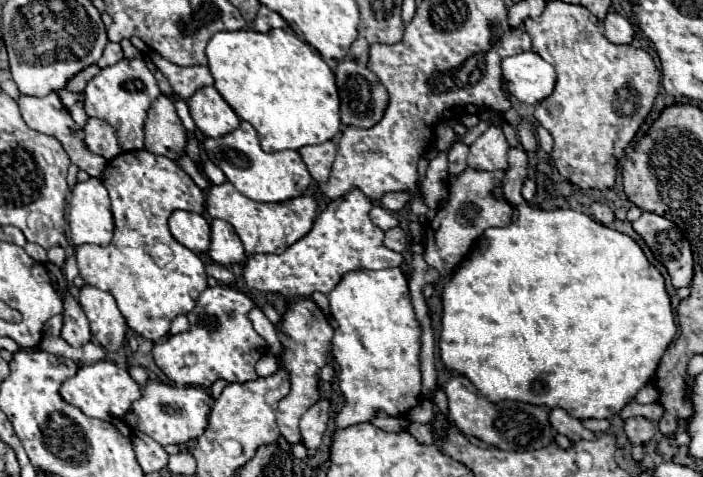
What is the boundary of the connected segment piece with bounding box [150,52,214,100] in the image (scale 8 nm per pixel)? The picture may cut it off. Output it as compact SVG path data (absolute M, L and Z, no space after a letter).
M150 54L152 62L158 66L158 70L170 80L172 88L174 88L174 94L182 96L182 98L190 98L196 90L204 88L204 86L212 86L214 84L214 78L208 70L208 66L188 66L188 68L182 68L182 66L176 66L172 62L168 62L166 58L162 58L160 54Z

